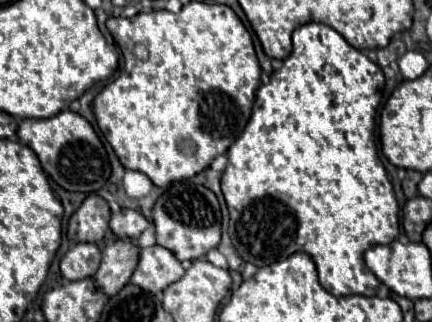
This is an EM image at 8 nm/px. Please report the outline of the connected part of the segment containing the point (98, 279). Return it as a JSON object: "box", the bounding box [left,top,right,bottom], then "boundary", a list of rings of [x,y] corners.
{"box":[95,239,139,297],"boundary":[[[117,239],[115,243],[107,245],[101,251],[101,265],[95,273],[95,283],[97,287],[113,297],[121,287],[125,287],[137,267],[139,261],[139,247],[133,245],[131,241],[121,241]]]}

